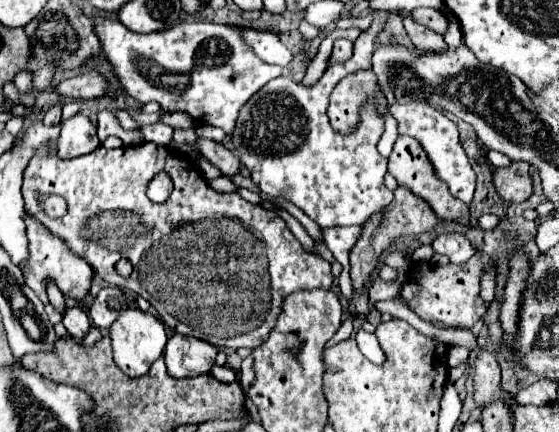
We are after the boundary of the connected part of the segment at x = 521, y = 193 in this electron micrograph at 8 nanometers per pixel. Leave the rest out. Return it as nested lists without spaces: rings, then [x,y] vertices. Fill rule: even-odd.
[[[511,162],[507,168],[493,170],[493,186],[507,202],[523,202],[531,196],[531,176],[527,162]]]

